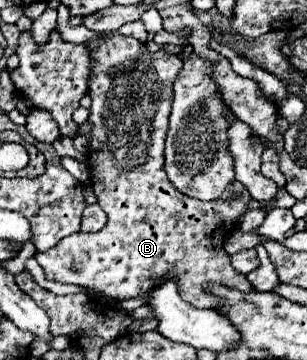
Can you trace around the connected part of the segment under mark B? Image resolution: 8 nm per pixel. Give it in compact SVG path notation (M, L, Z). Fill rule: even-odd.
M113 31L113 33L103 33L101 39L95 39L95 41L87 41L85 43L89 47L89 53L93 55L91 57L91 77L89 77L89 95L93 99L93 105L91 105L91 115L89 119L79 125L77 133L87 137L89 141L89 167L91 167L91 175L93 175L93 191L95 195L99 197L99 207L107 213L107 225L99 231L99 233L73 233L65 239L61 239L61 243L57 243L57 247L45 251L45 253L37 253L35 259L39 261L39 265L45 269L45 275L47 279L51 281L59 281L59 283L73 283L73 285L81 285L81 287L87 287L87 289L95 289L99 293L105 293L109 295L111 299L115 301L123 301L123 299L131 299L131 297L139 297L141 293L149 291L149 287L159 287L161 283L165 281L175 281L177 287L179 287L179 293L183 295L183 299L199 309L215 309L217 307L217 299L213 299L213 295L205 293L203 285L205 283L223 283L227 287L233 287L233 289L239 289L239 291L249 291L251 285L247 281L245 275L237 275L237 271L233 269L231 265L231 259L229 259L229 253L223 249L223 239L235 229L239 217L247 211L247 203L251 201L251 195L249 191L245 191L245 187L241 187L239 181L231 183L229 185L229 195L221 195L219 199L215 201L197 201L193 197L185 197L181 195L167 179L165 175L165 169L163 169L163 147L165 147L165 131L169 127L169 111L171 111L171 101L173 101L173 79L177 77L177 73L181 71L181 57L177 57L175 53L169 53L165 49L157 49L157 51L149 51L145 43L133 39L133 37L125 37L121 35L119 31ZM155 109L155 115L149 123L149 111Z

